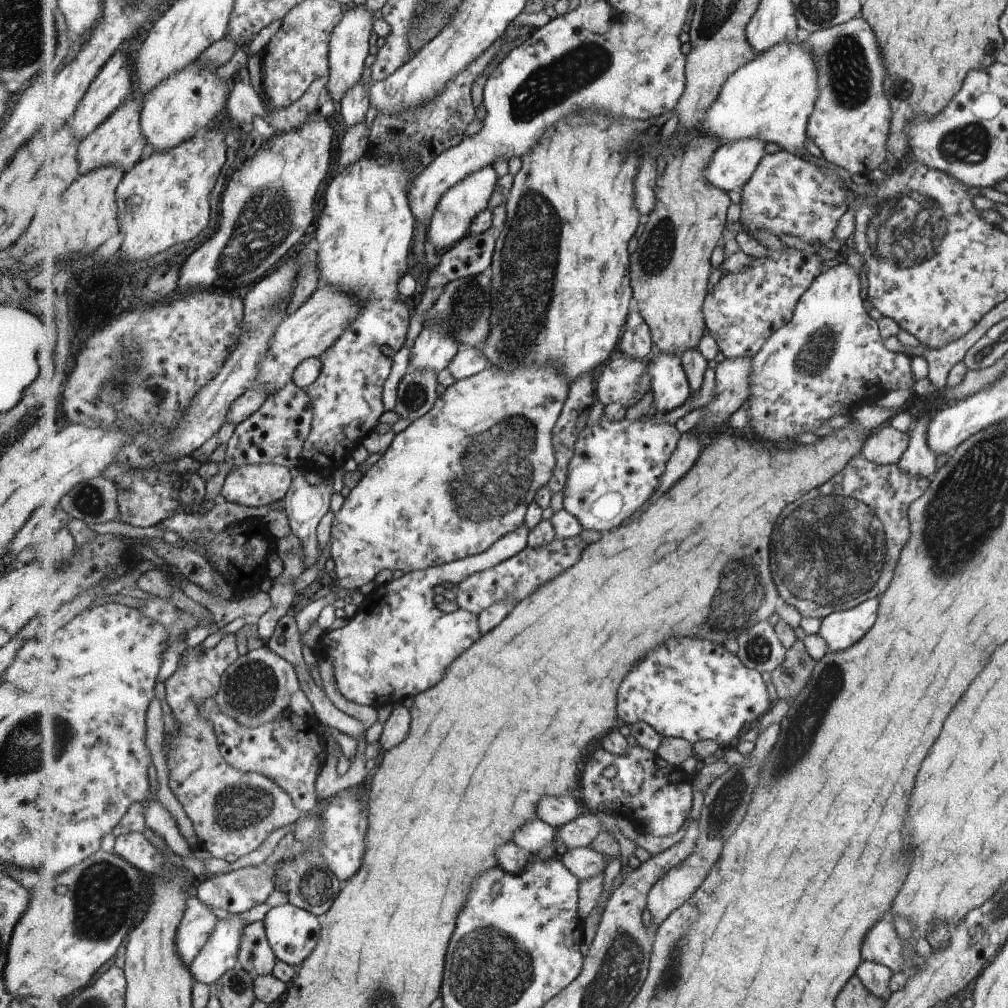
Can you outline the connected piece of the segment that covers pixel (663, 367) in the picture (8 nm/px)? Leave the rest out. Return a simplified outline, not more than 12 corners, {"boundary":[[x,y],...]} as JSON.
{"boundary":[[682,358],[650,362],[654,409],[666,414],[692,396]]}

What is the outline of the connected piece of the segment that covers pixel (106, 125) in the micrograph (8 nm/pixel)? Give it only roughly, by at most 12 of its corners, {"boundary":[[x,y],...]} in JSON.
{"boundary":[[126,101],[79,146],[79,172],[131,172],[147,155],[142,108]]}

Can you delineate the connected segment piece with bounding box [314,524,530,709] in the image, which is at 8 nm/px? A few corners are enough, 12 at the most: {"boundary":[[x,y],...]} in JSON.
{"boundary":[[490,550],[405,573],[314,650],[349,702],[401,704],[443,681],[483,636],[480,616],[435,604],[514,558]]}

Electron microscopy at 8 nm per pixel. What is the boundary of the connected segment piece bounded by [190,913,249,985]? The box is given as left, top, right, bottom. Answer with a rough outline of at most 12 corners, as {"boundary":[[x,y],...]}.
{"boundary":[[239,914],[218,920],[190,966],[195,981],[217,984],[239,967],[247,926]]}

